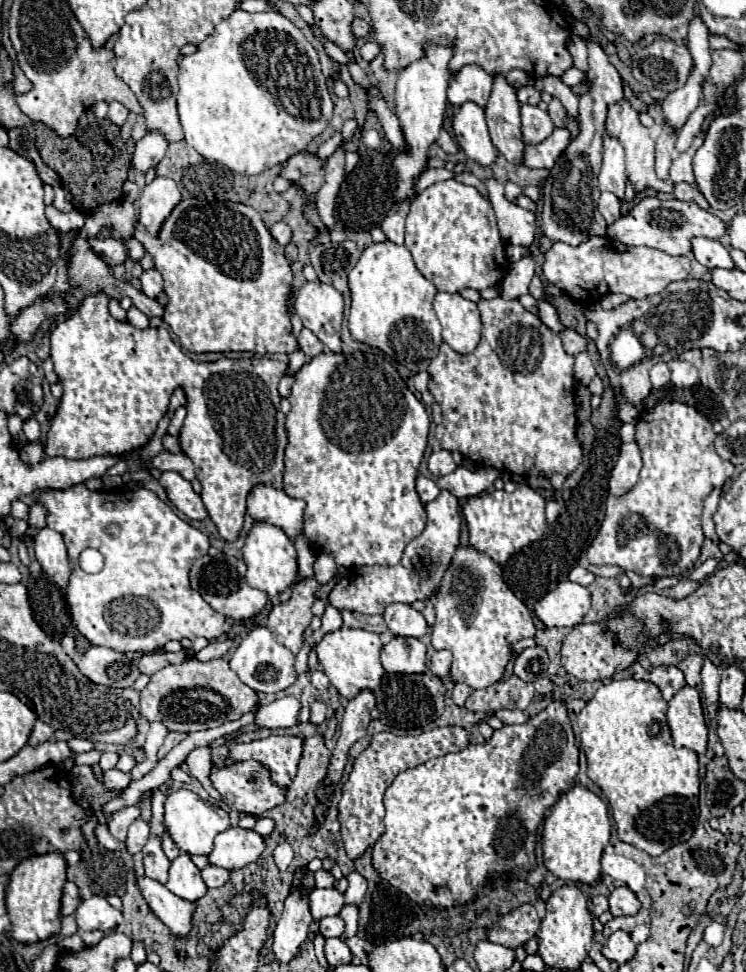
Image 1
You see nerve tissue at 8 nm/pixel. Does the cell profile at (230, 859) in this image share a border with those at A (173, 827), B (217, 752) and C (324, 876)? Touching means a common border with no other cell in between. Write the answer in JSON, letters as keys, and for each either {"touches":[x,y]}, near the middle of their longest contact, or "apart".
{"A":{"touches":[214,839]},"B":"apart","C":"apart"}

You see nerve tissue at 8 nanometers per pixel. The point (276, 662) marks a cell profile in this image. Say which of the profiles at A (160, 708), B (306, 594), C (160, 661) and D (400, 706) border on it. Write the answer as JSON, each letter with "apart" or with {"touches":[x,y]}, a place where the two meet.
{"A":{"touches":[240,679]},"B":{"touches":[278,641]},"C":"apart","D":"apart"}

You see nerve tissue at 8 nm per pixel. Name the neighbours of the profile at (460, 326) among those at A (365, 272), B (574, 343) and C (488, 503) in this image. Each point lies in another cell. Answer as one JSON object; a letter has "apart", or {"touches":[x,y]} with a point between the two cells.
{"A":{"touches":[437,318]},"B":"apart","C":"apart"}

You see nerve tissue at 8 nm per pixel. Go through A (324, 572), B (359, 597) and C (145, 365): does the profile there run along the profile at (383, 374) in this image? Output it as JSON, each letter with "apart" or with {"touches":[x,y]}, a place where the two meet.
{"A":{"touches":[331,557]},"B":{"touches":[403,550]},"C":{"touches":[284,450]}}

